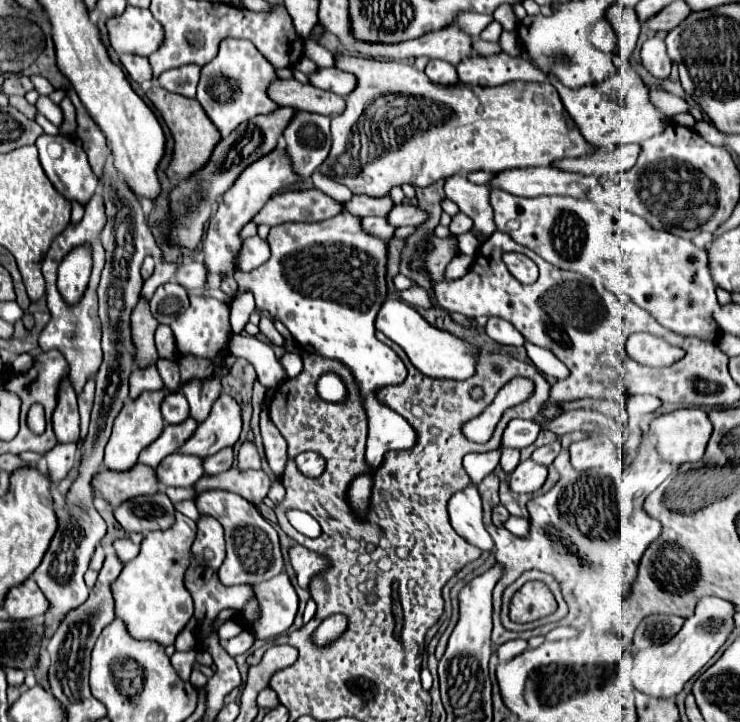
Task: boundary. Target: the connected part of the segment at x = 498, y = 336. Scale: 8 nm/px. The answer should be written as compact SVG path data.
M489 318L489 322L485 324L485 334L491 340L507 346L523 346L525 342L525 338L503 318Z

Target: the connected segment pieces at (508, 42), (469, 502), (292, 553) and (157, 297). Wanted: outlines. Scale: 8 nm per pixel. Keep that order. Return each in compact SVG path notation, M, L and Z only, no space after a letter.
M503 32L499 38L499 44L503 48L503 52L507 52L509 56L519 56L521 52L521 44L517 38L517 32Z
M469 486L449 500L449 520L453 530L479 550L493 550L493 538L485 530L481 516L481 498L477 488Z
M299 544L289 550L289 560L291 560L291 566L297 574L299 586L305 588L305 590L309 586L311 576L325 570L325 562L327 562L325 558L321 558L320 554L309 552L307 548Z
M167 282L159 286L153 298L149 300L151 314L161 324L171 324L181 312L185 312L187 306L189 306L187 292L177 282Z

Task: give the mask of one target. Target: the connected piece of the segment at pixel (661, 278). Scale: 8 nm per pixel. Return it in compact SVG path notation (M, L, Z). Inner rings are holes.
M491 190L491 204L495 210L497 230L507 232L517 244L531 248L553 266L579 272L591 280L599 280L607 290L615 294L625 292L639 308L647 310L663 328L669 328L671 332L677 332L681 336L695 336L709 342L721 340L721 328L713 318L713 312L721 306L715 296L715 284L707 272L707 256L705 250L693 246L689 240L681 240L665 230L653 230L643 218L605 202L595 204L571 196L519 198L509 196L509 192ZM511 220L519 222L519 228L511 230L507 226Z

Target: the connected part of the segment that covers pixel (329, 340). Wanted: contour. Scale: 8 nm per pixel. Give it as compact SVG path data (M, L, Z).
M341 212L329 220L313 222L313 224L281 224L273 226L269 236L267 236L269 248L271 248L271 258L261 264L259 268L251 272L235 272L235 280L239 284L239 290L235 296L241 296L243 292L251 292L255 296L255 304L259 312L269 312L271 316L277 316L287 330L291 332L294 340L299 346L309 352L317 352L327 358L337 358L343 364L347 364L359 386L361 394L365 398L367 414L369 418L369 434L367 436L367 452L365 452L365 462L369 466L369 472L359 474L351 480L347 488L347 502L353 510L353 514L359 520L365 520L369 514L371 506L371 488L373 488L373 474L383 462L383 454L387 450L411 450L417 444L417 432L413 426L399 416L397 412L385 408L383 404L377 402L375 390L379 386L387 384L401 384L407 376L407 368L403 360L383 342L375 338L375 316L385 302L387 296L387 284L385 284L385 262L387 262L387 244L385 240L377 240L373 236L365 236L359 226L359 218L351 216L349 212Z

